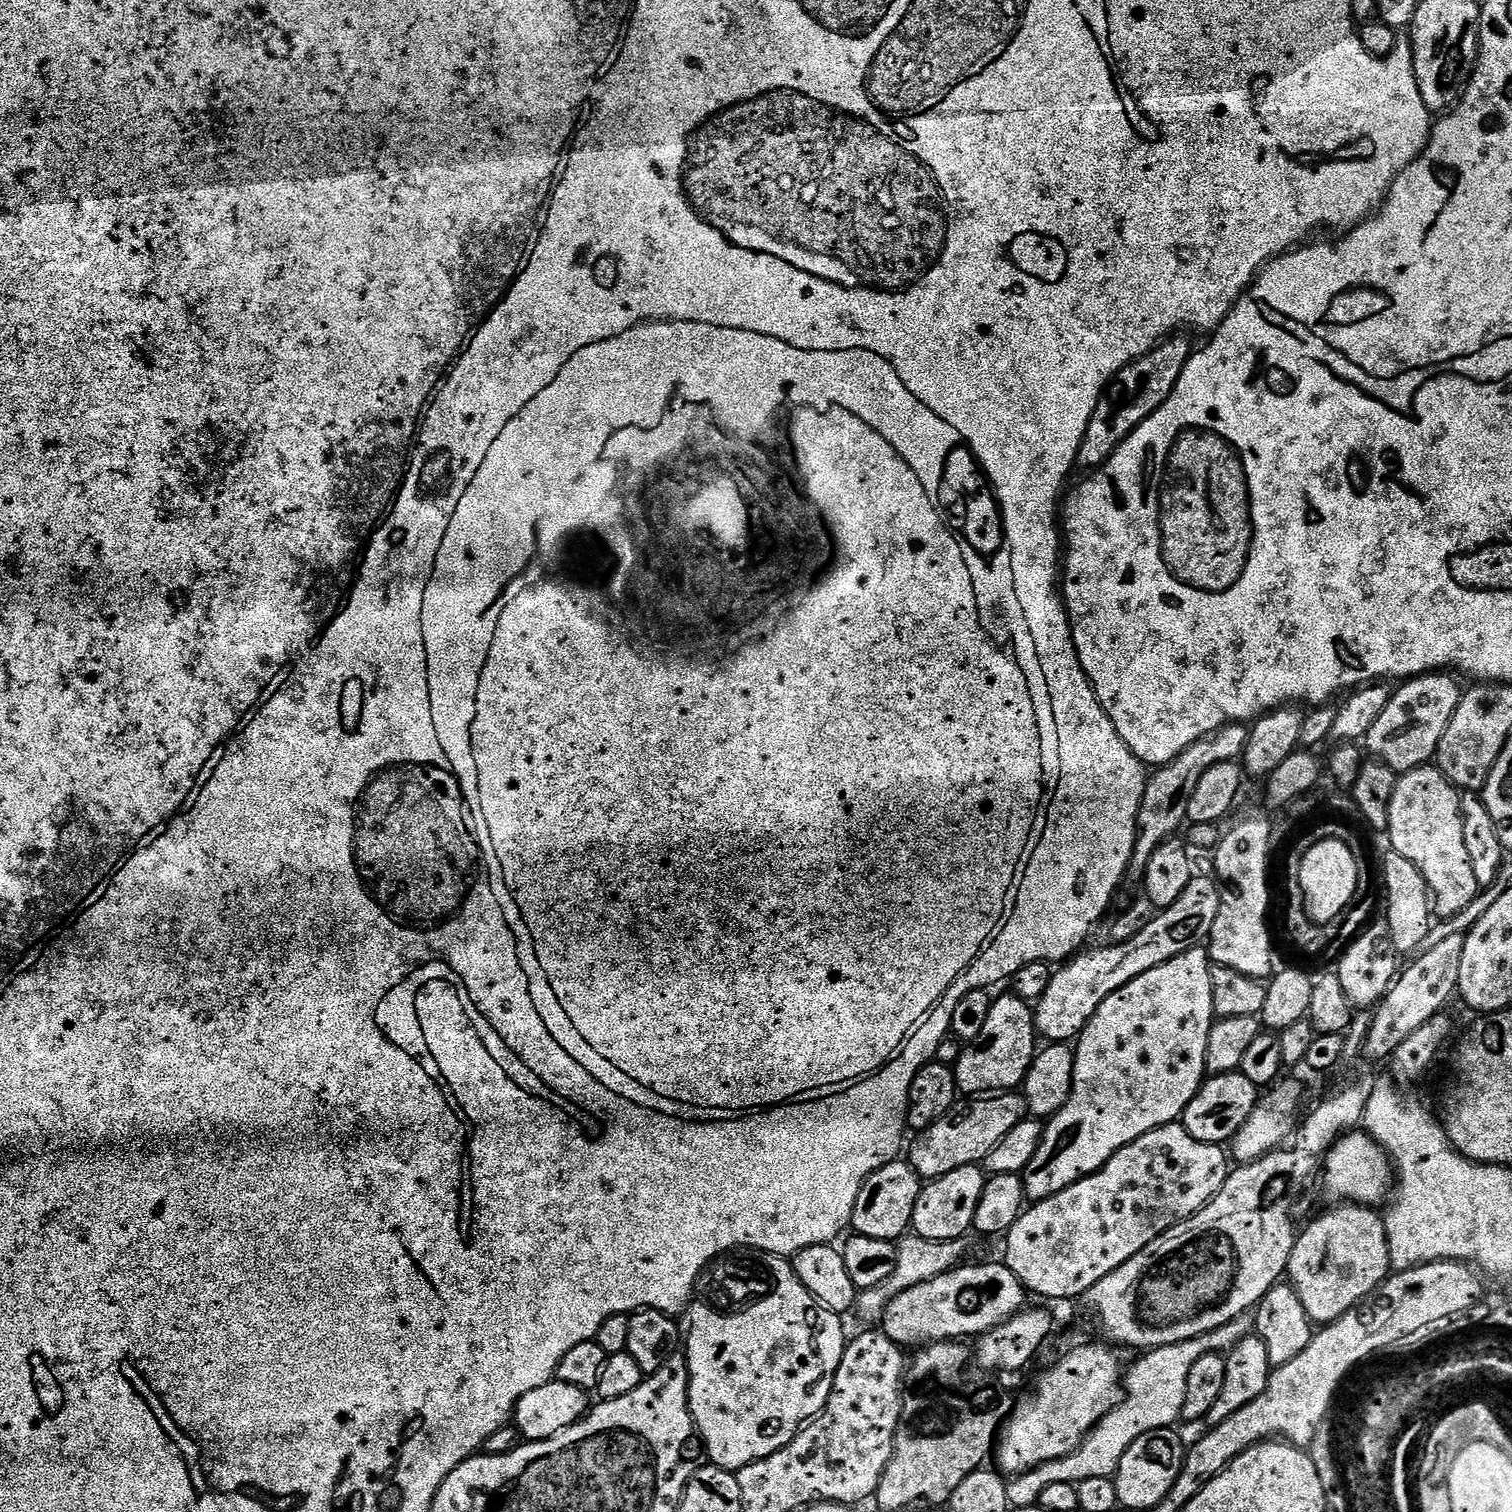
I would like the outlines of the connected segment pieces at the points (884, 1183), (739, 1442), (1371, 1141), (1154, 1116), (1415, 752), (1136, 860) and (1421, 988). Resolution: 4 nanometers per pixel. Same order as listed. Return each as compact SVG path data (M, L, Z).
M897 1158L874 1170L874 1174L865 1178L862 1190L858 1190L858 1198L850 1206L851 1231L866 1238L899 1241L911 1229L914 1202L918 1202L921 1187L922 1178L907 1159Z
M768 1256L768 1265L772 1271L772 1277L776 1280L776 1285L772 1287L772 1293L765 1300L760 1300L749 1308L733 1311L731 1314L725 1314L707 1303L704 1303L705 1305L693 1303L690 1308L692 1325L686 1328L686 1344L688 1340L686 1355L688 1358L688 1373L690 1374L688 1405L692 1411L692 1421L696 1424L699 1439L702 1441L703 1447L704 1444L708 1447L707 1459L711 1463L717 1464L719 1468L739 1470L747 1464L766 1458L770 1454L785 1448L799 1434L800 1429L805 1424L815 1420L824 1411L826 1402L830 1398L830 1390L834 1386L836 1371L842 1362L842 1354L846 1347L846 1335L844 1336L843 1330L840 1329L841 1317L837 1313L831 1312L829 1308L823 1308L812 1297L810 1290L806 1290L806 1286L802 1286L802 1282L797 1278L796 1271L792 1268L791 1263L783 1256Z
M1353 1130L1340 1137L1336 1144L1328 1151L1322 1165L1322 1180L1324 1188L1332 1196L1337 1196L1337 1201L1351 1202L1361 1206L1380 1206L1384 1199L1389 1199L1394 1188L1394 1169L1388 1153L1372 1136L1363 1130Z
M1207 947L1191 948L1186 950L1186 954L1178 954L1178 958L1174 958L1162 966L1154 966L1154 970L1146 970L1146 974L1142 974L1138 978L1134 978L1134 982L1122 986L1114 994L1110 994L1106 998L1106 1002L1102 1002L1102 1006L1098 1006L1098 1010L1092 1015L1086 1027L1082 1029L1074 1044L1076 1061L1074 1062L1070 1098L1066 1102L1066 1106L1062 1106L1062 1110L1055 1112L1047 1121L1044 1138L1034 1154L1034 1158L1030 1160L1030 1166L1026 1166L1023 1170L1024 1194L1029 1201L1045 1200L1062 1190L1066 1190L1066 1186L1070 1186L1074 1182L1097 1172L1115 1152L1122 1150L1130 1142L1142 1138L1142 1134L1167 1124L1177 1123L1183 1117L1186 1106L1192 1101L1194 1094L1198 1094L1200 1085L1206 1079L1204 1066L1206 1062L1206 1042L1210 1038L1210 1030L1214 1023L1214 994L1210 986L1212 969L1213 965L1210 963Z
M1441 670L1401 683L1393 691L1386 710L1382 710L1378 717L1378 722L1370 726L1366 737L1367 755L1390 766L1398 774L1425 767L1435 757L1438 742L1442 742L1446 726L1450 726L1450 718L1458 710L1462 687L1460 688L1455 678L1457 679L1455 675Z
M1229 722L1212 735L1203 736L1198 742L1182 750L1182 754L1178 754L1178 758L1174 758L1170 763L1159 765L1149 775L1136 823L1140 829L1136 835L1136 845L1132 855L1133 873L1143 874L1154 850L1158 850L1161 842L1173 839L1179 833L1176 831L1180 827L1181 829L1185 827L1190 810L1190 794L1194 794L1202 774L1206 774L1210 766L1218 766L1222 762L1236 762L1243 757L1247 748L1249 729L1247 723Z
M1450 934L1438 946L1425 949L1405 971L1399 973L1387 995L1376 1006L1372 1027L1368 1030L1366 1052L1376 1060L1387 1061L1395 1055L1402 1044L1411 1034L1430 1020L1439 1015L1448 1000L1457 993L1458 971L1462 964L1465 934Z

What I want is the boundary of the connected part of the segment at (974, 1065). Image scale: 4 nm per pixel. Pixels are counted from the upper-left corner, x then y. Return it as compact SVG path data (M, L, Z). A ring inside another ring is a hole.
M1015 994L997 995L982 1034L971 1046L965 1047L954 1065L956 1087L961 1093L975 1098L981 1094L995 1094L1016 1090L1023 1085L1038 1051L1036 1017L1029 1001L1019 1000Z

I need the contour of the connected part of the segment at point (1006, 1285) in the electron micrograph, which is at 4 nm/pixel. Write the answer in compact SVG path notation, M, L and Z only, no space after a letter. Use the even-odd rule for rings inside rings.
M967 1264L951 1268L946 1274L938 1274L938 1278L918 1282L918 1286L910 1286L910 1290L902 1290L902 1294L895 1296L886 1306L882 1330L893 1342L901 1346L927 1346L933 1342L956 1342L961 1338L968 1338L964 1336L979 1338L1024 1311L1026 1290L1022 1282L1018 1282L1015 1274L1008 1269L1007 1264Z

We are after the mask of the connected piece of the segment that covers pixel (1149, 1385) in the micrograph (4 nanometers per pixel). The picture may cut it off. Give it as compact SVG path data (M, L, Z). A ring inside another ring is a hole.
M1212 1332L1209 1336L1199 1336L1174 1346L1145 1351L1141 1355L1144 1357L1133 1366L1129 1374L1127 1371L1124 1401L1096 1424L1076 1451L1063 1456L1061 1460L1051 1460L1031 1472L1015 1477L1008 1484L1009 1505L1013 1509L1039 1505L1042 1490L1046 1490L1046 1486L1054 1486L1054 1482L1077 1485L1086 1478L1115 1477L1122 1462L1122 1454L1130 1450L1135 1440L1150 1430L1173 1427L1177 1423L1175 1420L1181 1419L1180 1411L1186 1402L1186 1380L1190 1378L1190 1370L1198 1358L1221 1347L1220 1338L1220 1332Z

